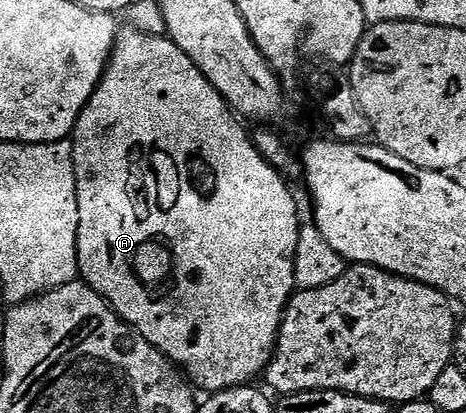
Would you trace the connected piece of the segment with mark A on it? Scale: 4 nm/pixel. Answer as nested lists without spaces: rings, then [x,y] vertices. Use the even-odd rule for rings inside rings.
[[[141,32],[129,33],[123,33],[119,37],[110,59],[110,64],[106,67],[106,72],[102,76],[102,83],[98,85],[96,92],[88,100],[86,107],[82,109],[82,115],[78,118],[78,123],[75,124],[72,135],[74,167],[76,168],[76,188],[78,189],[78,211],[80,212],[80,220],[78,221],[78,273],[81,281],[93,288],[128,325],[133,326],[136,332],[140,332],[140,336],[144,336],[144,340],[148,340],[148,344],[152,344],[162,355],[169,358],[175,366],[181,368],[187,379],[199,391],[217,392],[219,390],[232,390],[235,386],[245,386],[253,383],[255,381],[254,377],[257,374],[258,377],[265,375],[267,366],[273,362],[282,332],[282,320],[286,316],[291,298],[296,293],[294,273],[296,272],[296,246],[298,244],[298,231],[300,229],[300,221],[298,222],[298,202],[294,199],[294,194],[290,191],[289,184],[282,179],[285,177],[258,151],[252,134],[249,134],[241,126],[243,123],[240,121],[239,115],[231,110],[230,105],[226,103],[226,99],[223,98],[219,90],[203,76],[197,64],[192,60],[188,60],[186,53],[178,45],[170,41],[169,37],[160,34],[144,34]]]

